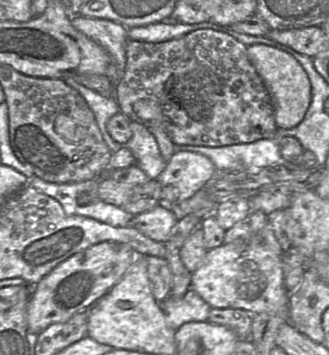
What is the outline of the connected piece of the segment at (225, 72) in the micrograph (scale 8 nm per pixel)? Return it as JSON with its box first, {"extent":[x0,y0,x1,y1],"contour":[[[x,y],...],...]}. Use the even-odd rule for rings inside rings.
{"extent":[115,29,304,165],"contour":[[[200,29],[161,43],[129,39],[124,74],[115,88],[115,98],[120,111],[129,121],[147,129],[163,130],[174,144],[221,147],[272,139],[285,160],[296,165],[302,164],[304,149],[300,142],[293,137],[280,137],[277,134],[273,104],[247,56],[247,47],[229,34]]]}

